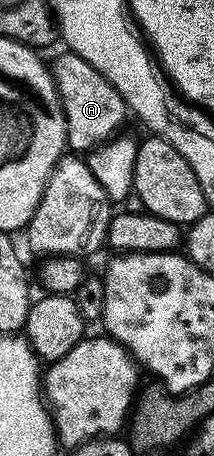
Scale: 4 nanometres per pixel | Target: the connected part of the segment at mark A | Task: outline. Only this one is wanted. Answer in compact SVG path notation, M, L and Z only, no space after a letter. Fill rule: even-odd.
M72 51L64 52L51 61L51 68L53 82L57 85L61 106L65 112L65 144L74 154L88 155L105 141L118 136L120 129L117 128L124 123L125 117L127 118L125 101L119 91L115 91L115 87L111 87L111 83L107 83L107 79L103 79L103 75L99 75L99 71L91 67L91 63L87 63L87 59Z

